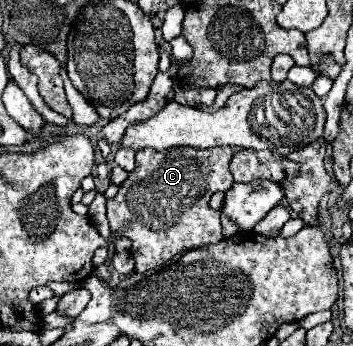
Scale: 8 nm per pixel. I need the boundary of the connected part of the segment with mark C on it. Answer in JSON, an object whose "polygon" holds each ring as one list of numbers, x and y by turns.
{"polygon":[[214,146,214,148,170,148,166,152,156,152,152,148,144,148,136,152,136,168,128,174,128,178,118,186,114,198,106,198,106,216,110,220,110,228,118,230,124,220,130,220,130,228,124,232,132,240,132,258,136,260,134,272,146,272,162,266,176,254,210,246,222,240,222,226,220,226,220,212,208,206,210,196,220,190,228,190,234,180,228,170,228,162,234,154,230,146]]}

